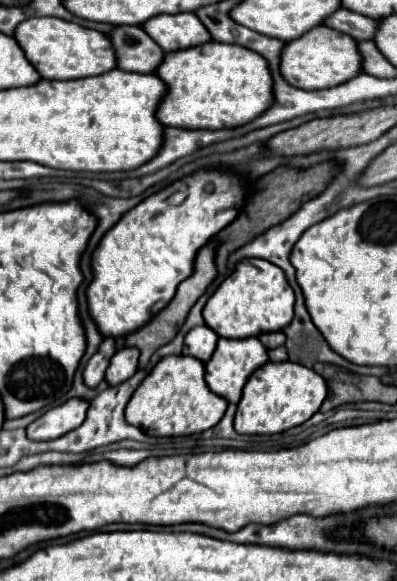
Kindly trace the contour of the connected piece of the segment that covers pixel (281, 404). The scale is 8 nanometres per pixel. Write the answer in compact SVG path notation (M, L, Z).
M266 362L246 382L236 410L234 428L240 434L280 434L304 424L322 406L328 394L326 380L312 368L294 362Z

